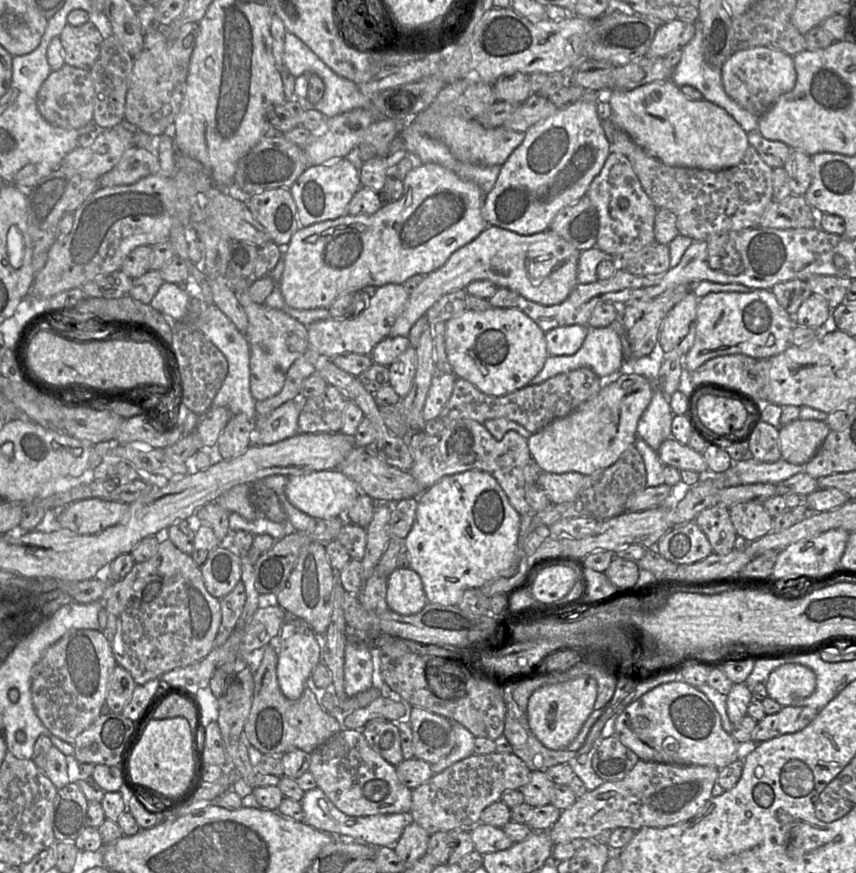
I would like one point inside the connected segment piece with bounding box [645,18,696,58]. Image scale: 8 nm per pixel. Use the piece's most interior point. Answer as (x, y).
(673, 35)

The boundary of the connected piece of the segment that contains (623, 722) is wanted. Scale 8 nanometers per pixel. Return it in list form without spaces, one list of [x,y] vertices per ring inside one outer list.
[[[682,680],[658,685],[626,706],[616,718],[614,735],[642,760],[722,769],[742,759],[742,746],[723,729],[713,703]]]

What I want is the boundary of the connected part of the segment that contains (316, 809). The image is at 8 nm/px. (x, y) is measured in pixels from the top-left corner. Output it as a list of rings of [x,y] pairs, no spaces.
[[[319,788],[305,792],[300,804],[304,813],[306,824],[313,828],[328,833],[334,839],[347,839],[363,841],[374,846],[390,846],[395,850],[395,844],[399,840],[405,826],[411,821],[410,813],[387,813],[370,816],[349,816],[340,811]]]

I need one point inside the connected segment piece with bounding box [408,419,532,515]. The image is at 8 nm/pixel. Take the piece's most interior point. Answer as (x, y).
(466, 444)

